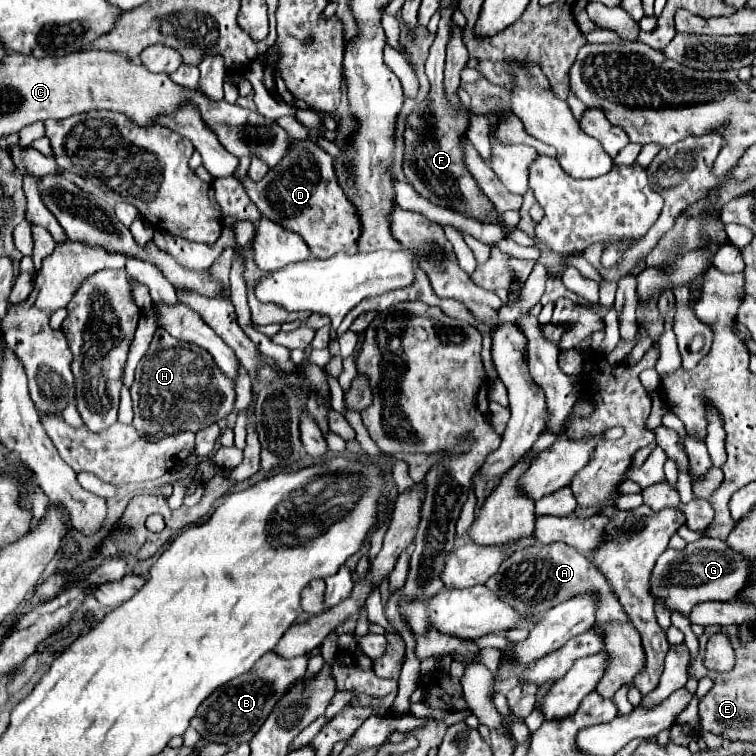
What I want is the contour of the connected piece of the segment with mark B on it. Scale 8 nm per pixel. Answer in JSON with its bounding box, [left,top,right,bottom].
[190,650,308,746]

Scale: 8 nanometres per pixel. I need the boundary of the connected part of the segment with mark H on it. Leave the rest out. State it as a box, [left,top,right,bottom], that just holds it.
[130,328,234,436]

